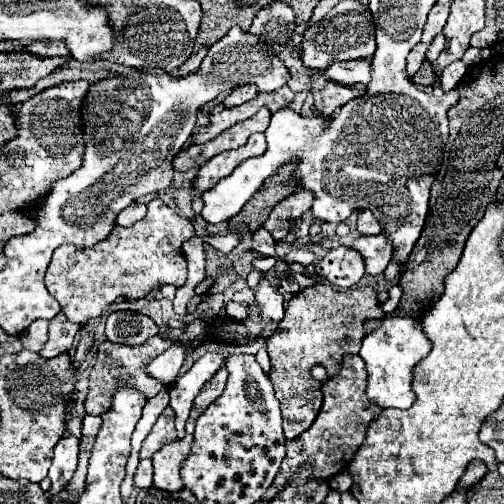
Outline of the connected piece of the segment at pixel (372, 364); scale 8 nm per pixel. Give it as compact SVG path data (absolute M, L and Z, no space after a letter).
M389 317L378 330L367 333L359 351L359 356L367 367L367 399L379 407L411 407L415 401L415 395L411 391L411 371L427 353L429 341L421 333L421 323L411 321L410 317Z

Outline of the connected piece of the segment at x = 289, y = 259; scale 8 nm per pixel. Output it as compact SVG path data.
M292 249L283 259L288 264L300 263L304 266L311 264L316 259L315 254L304 249Z

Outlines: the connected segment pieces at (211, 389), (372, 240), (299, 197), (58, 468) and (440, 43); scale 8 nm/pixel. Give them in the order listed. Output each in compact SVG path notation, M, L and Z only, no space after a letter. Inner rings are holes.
M221 367L221 369L213 375L213 379L209 379L209 381L203 385L203 389L201 389L199 395L197 395L197 399L193 401L193 409L191 409L191 415L189 415L189 419L187 419L187 433L193 433L197 417L205 411L205 407L209 407L209 403L213 403L213 401L221 395L221 391L225 389L225 381L227 381L227 371Z
M383 233L377 237L359 237L351 247L363 255L367 275L381 275L391 261L391 247Z
M295 191L293 195L289 195L287 199L283 199L273 207L263 227L273 235L275 241L281 241L283 237L287 237L291 223L301 219L305 211L309 211L311 201L313 201L313 195L309 195L309 191Z
M73 435L63 437L55 445L55 457L49 467L49 479L51 479L49 499L55 499L69 485L77 469L77 453L79 453L79 439Z
M437 33L437 37L433 37L431 45L429 45L429 51L427 51L427 61L431 61L437 53L441 53L445 47L445 35L443 33Z

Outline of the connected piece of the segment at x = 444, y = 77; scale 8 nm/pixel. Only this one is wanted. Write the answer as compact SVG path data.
M459 60L451 63L441 73L440 86L444 92L450 91L465 76L465 64Z

